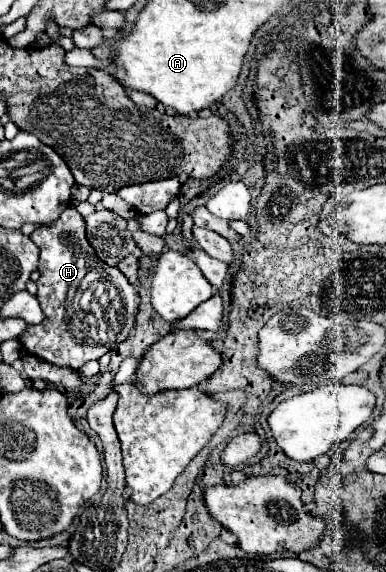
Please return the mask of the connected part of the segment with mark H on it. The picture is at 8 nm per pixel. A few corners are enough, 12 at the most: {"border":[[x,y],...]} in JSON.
{"border":[[73,206],[31,234],[45,314],[19,342],[79,370],[121,344],[139,294]]}

